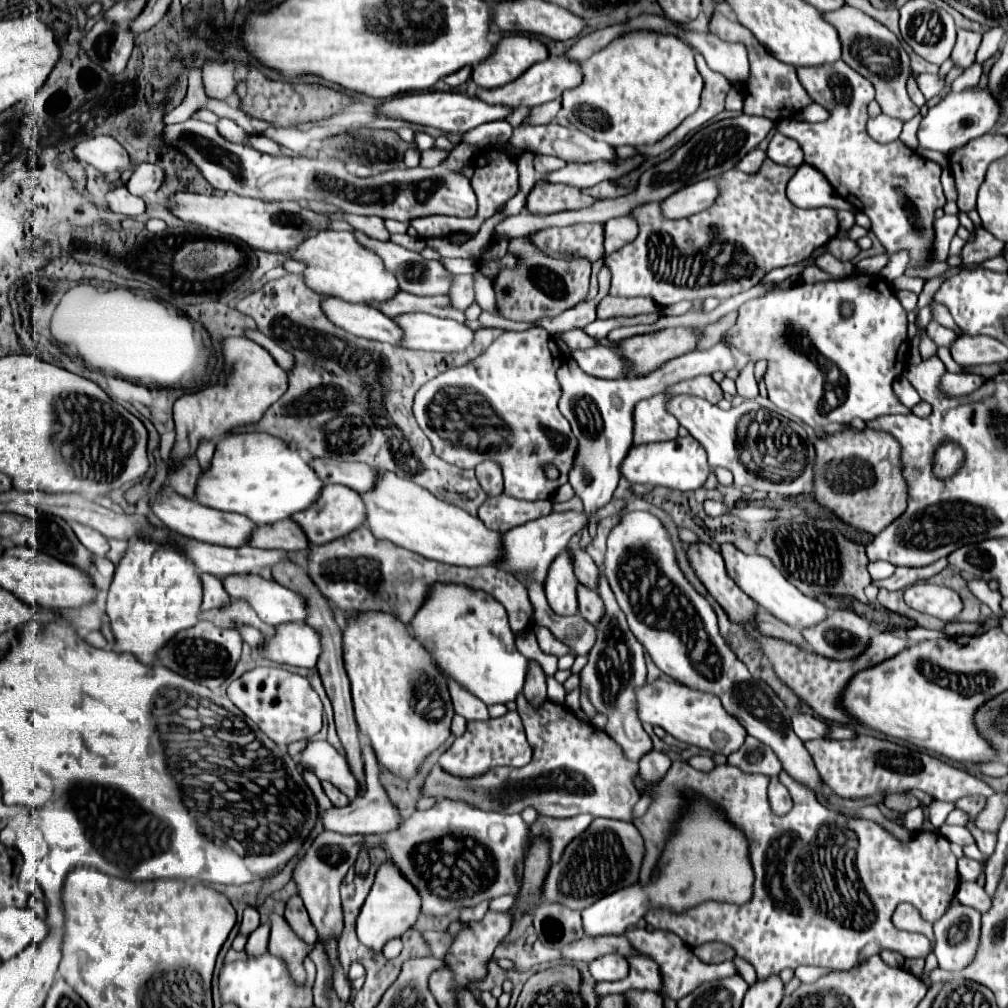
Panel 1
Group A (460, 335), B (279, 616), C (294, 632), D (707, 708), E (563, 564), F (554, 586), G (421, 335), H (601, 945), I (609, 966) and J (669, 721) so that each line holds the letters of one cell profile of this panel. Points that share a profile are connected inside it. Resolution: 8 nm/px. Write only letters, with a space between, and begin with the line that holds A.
A G
B
C
D J
E F
H
I

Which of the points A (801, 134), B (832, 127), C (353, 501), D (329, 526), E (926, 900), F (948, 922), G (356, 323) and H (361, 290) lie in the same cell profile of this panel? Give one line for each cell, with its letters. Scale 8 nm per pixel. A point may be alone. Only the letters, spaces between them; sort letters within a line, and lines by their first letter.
A B
C D
E
F
G
H

